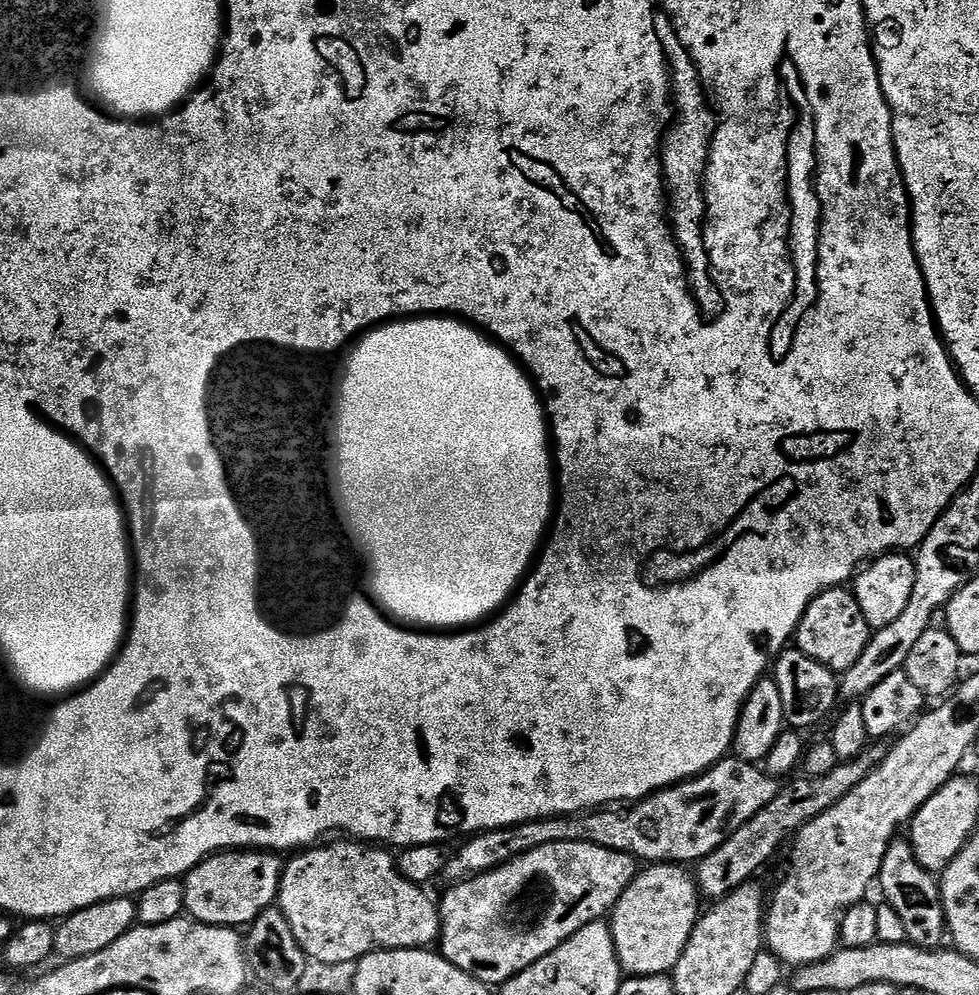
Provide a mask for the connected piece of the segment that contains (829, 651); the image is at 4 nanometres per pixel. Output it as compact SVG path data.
M844 586L828 588L812 599L802 614L794 637L795 651L814 658L830 671L843 674L850 670L862 656L862 650L870 642L874 629L866 622L854 594Z

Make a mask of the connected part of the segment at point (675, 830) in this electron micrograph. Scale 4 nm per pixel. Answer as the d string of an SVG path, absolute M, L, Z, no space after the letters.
M725 758L702 775L661 788L632 807L605 806L574 816L535 820L514 828L479 833L467 839L463 843L465 845L445 861L442 876L448 880L447 883L460 883L492 868L499 868L508 860L538 846L562 841L564 836L584 836L584 842L628 853L648 864L694 864L722 846L722 842L726 842L726 838L734 834L738 826L750 822L750 818L754 818L762 806L774 802L781 787L781 781L768 775L760 764Z

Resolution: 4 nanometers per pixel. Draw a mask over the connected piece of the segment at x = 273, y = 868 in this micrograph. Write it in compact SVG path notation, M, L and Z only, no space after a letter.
M225 850L208 856L183 877L184 911L198 924L243 929L277 903L281 871L281 857L267 850Z

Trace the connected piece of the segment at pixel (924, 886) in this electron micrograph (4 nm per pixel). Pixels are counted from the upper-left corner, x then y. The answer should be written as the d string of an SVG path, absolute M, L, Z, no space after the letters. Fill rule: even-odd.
M907 839L893 840L886 850L878 877L879 888L885 902L892 907L893 914L900 919L900 924L908 935L905 936L907 943L917 944L919 948L938 948L945 943L946 921L939 879L920 865Z

